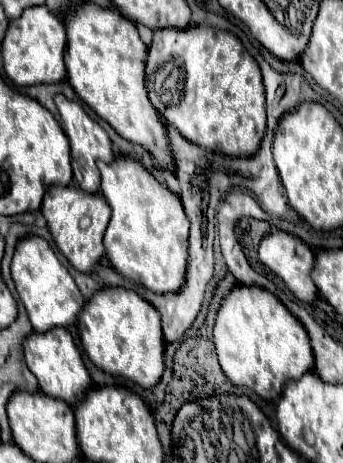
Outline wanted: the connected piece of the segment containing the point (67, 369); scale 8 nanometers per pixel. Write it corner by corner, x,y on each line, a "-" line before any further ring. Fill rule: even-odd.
53,328
43,334
33,332
23,342
23,354
25,354
25,362
27,362
29,370
35,374
35,378
39,382
39,388
45,394
49,394
51,398
59,398
67,404
73,404
73,402
77,402
77,398
81,398
81,394
85,394
85,390
91,388
89,372
81,360
81,354
79,354
71,334
65,328

